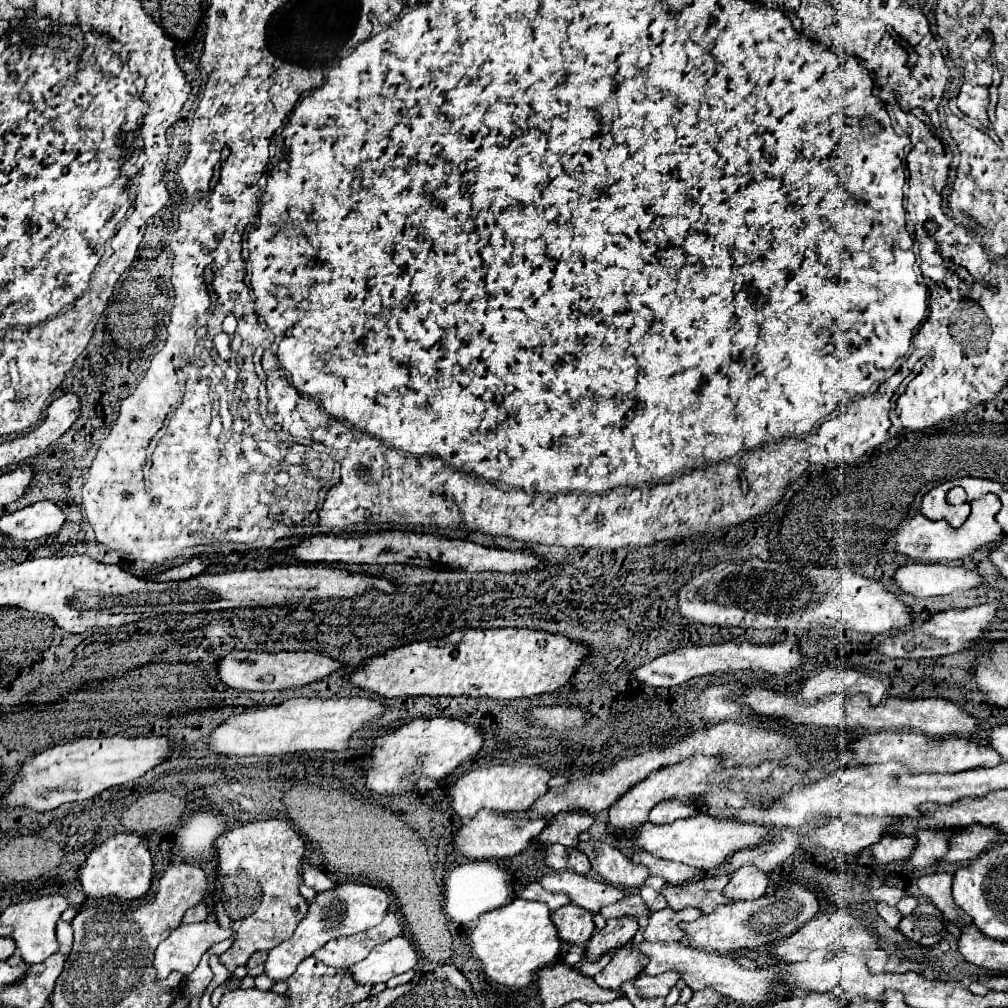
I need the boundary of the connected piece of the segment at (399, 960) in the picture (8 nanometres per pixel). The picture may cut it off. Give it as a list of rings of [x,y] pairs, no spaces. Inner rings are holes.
[[[397,936],[389,942],[383,942],[381,946],[375,946],[369,952],[369,956],[357,962],[357,966],[351,966],[351,970],[357,982],[379,984],[411,970],[417,964],[417,960],[419,956],[413,944],[405,936]]]

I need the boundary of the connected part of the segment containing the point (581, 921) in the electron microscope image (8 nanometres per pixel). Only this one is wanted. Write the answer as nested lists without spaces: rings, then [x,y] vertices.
[[[575,904],[561,906],[551,914],[551,918],[559,938],[569,944],[581,946],[593,936],[593,930],[595,930],[593,916],[587,910],[581,910],[581,906],[575,906]]]

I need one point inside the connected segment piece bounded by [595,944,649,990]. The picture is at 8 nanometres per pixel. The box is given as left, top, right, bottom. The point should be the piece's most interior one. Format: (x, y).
(627, 963)

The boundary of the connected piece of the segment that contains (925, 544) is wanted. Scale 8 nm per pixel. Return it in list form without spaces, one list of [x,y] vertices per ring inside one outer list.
[[[985,494],[983,498],[979,498],[975,502],[975,510],[967,518],[967,522],[963,526],[959,526],[959,530],[953,528],[945,520],[929,520],[923,514],[915,514],[905,524],[905,528],[895,534],[897,552],[901,552],[913,560],[919,560],[919,562],[955,562],[965,556],[971,556],[977,550],[991,548],[1005,538],[1001,526],[995,520],[997,510],[999,510],[999,498],[995,494]]]

